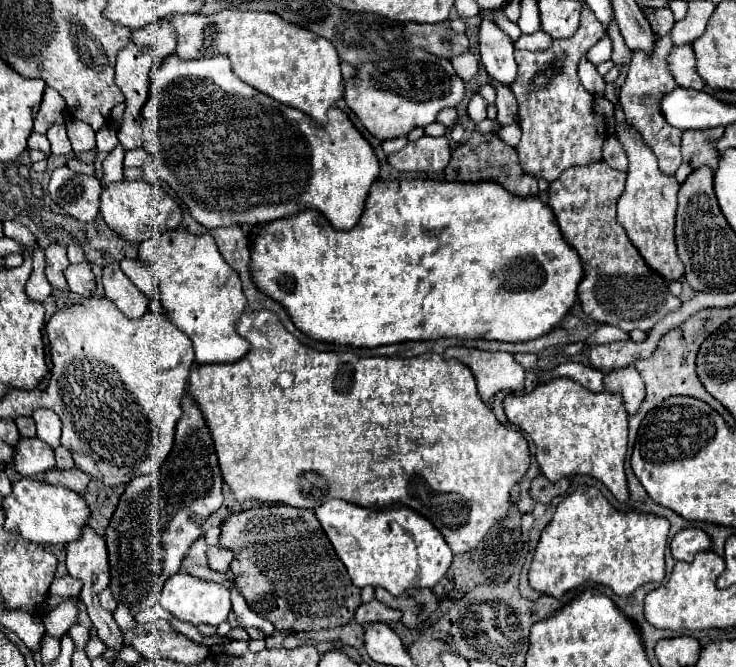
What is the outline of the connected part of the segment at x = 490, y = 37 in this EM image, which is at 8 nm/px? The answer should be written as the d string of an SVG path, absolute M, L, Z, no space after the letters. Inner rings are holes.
M483 20L479 32L479 48L481 48L481 62L487 68L489 76L505 86L511 84L517 74L517 64L513 58L515 48L511 38L491 20Z

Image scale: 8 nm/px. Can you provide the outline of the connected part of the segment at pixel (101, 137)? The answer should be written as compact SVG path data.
M107 124L97 132L97 152L111 152L117 144L117 128L113 124Z

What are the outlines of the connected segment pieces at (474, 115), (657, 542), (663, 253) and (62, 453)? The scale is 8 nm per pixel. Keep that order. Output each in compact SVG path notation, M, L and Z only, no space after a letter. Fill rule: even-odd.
M473 94L469 98L469 106L467 106L467 116L477 124L477 122L483 122L487 118L487 102L483 100L481 94Z
M581 486L557 506L553 520L545 526L529 568L533 590L563 598L565 592L589 582L611 586L619 596L635 592L647 582L665 578L665 546L669 522L641 512L617 512L605 496L591 486Z
M617 126L617 138L627 150L629 156L629 172L627 172L627 184L625 190L617 202L617 222L625 228L629 240L639 250L643 260L661 274L667 282L679 280L685 272L681 260L677 258L675 248L675 212L677 212L677 190L679 182L673 176L667 176L659 170L655 162L655 154L647 146L643 146L643 140L631 126Z
M59 446L55 448L55 458L57 458L57 468L73 468L73 458L71 458L71 452L65 448L65 446Z

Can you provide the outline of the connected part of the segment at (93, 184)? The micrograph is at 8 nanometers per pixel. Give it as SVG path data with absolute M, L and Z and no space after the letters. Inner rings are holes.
M67 166L57 168L49 182L51 200L63 208L75 220L93 222L99 214L101 184L95 176L85 176L69 170Z

